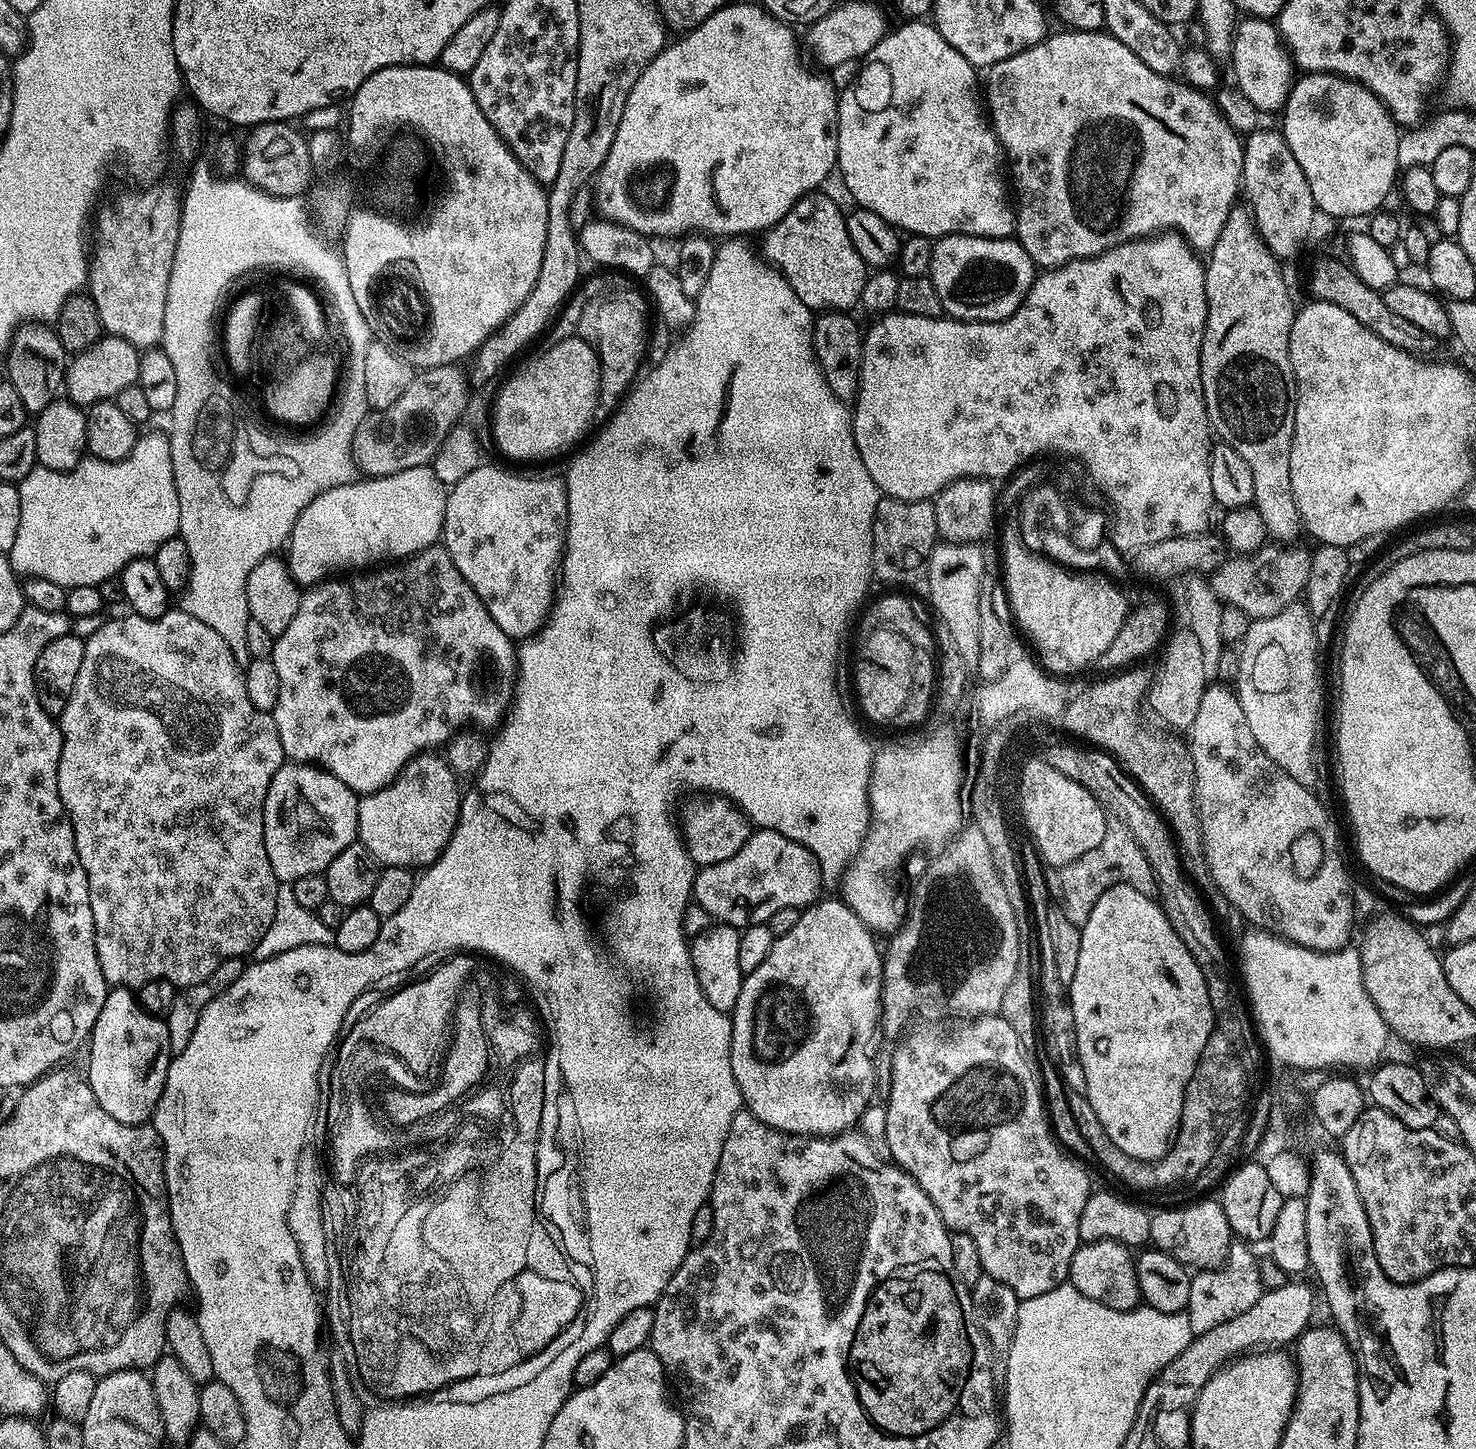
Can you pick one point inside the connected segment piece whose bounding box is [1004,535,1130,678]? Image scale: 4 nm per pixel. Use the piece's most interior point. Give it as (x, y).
(1070, 616)

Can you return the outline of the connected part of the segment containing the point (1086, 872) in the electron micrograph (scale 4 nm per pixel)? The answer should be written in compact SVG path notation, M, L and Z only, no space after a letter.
M1113 816L1108 819L1102 842L1094 850L1064 867L1047 869L1045 873L1046 884L1057 902L1057 909L1077 928L1084 926L1098 898L1112 885L1128 884L1147 897L1155 899L1158 896L1158 883L1153 878L1152 865L1142 854L1129 828Z

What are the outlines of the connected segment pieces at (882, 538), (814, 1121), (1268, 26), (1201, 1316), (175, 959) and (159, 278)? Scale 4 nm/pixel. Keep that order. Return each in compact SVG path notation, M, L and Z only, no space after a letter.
M881 499L872 531L872 570L877 581L912 584L928 570L928 559L938 543L936 506L926 500Z
M825 898L817 899L816 903L808 905L803 909L798 918L796 925L791 930L786 930L786 934L776 937L776 941L772 943L772 949L770 954L766 954L766 958L762 962L762 966L758 966L758 970L747 973L742 982L742 990L738 994L738 1002L730 1013L730 1019L732 1022L732 1041L730 1042L730 1066L734 1066L734 1078L738 1082L738 1090L740 1091L740 1099L743 1107L747 1111L754 1114L754 1118L758 1118L762 1122L766 1122L766 1126L770 1126L774 1130L779 1132L788 1132L791 1136L839 1136L840 1133L849 1131L859 1121L860 1115L865 1112L868 1105L873 1103L874 1096L872 1091L876 1088L876 1068L872 1065L872 1039L875 1038L876 1032L878 1036L878 1029L882 1024L882 1009L880 1006L880 989L884 983L884 961L882 959L881 949L876 949L877 937L873 933L868 931L866 925L850 911L847 904L843 899L835 898L836 900L824 900Z
M1244 18L1237 23L1236 33L1232 36L1231 64L1236 75L1235 87L1254 102L1261 114L1279 113L1283 109L1294 83L1294 65L1280 38L1279 27L1271 19Z
M1236 1240L1228 1248L1224 1264L1215 1269L1201 1269L1191 1280L1190 1302L1185 1312L1190 1318L1190 1330L1194 1336L1200 1336L1215 1326L1222 1324L1249 1310L1264 1291L1262 1276L1255 1256L1247 1243Z
M183 610L163 612L156 620L127 615L117 620L105 619L102 628L84 641L82 670L78 670L64 712L58 717L62 734L58 794L62 798L64 813L72 823L82 870L86 870L90 910L94 910L96 953L109 985L139 990L151 980L168 980L177 989L189 988L210 978L222 962L247 957L247 952L249 955L262 934L266 934L266 926L274 922L276 895L281 885L270 866L270 858L266 858L264 803L270 782L286 763L286 757L282 738L278 738L276 719L270 712L258 711L250 702L242 666L216 631Z
M124 192L94 216L96 246L90 252L87 295L91 296L98 310L103 331L125 339L139 350L157 347L166 336L168 287L180 233L181 211L182 204L177 193L175 196L172 192Z

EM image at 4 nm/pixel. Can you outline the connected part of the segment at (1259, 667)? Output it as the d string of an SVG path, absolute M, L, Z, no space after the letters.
M1300 602L1270 618L1251 621L1238 648L1240 673L1234 678L1250 734L1254 734L1260 749L1290 778L1309 786L1315 785L1316 780L1312 751L1316 748L1316 727L1320 724L1320 668L1316 665L1316 628L1312 624L1314 618Z

